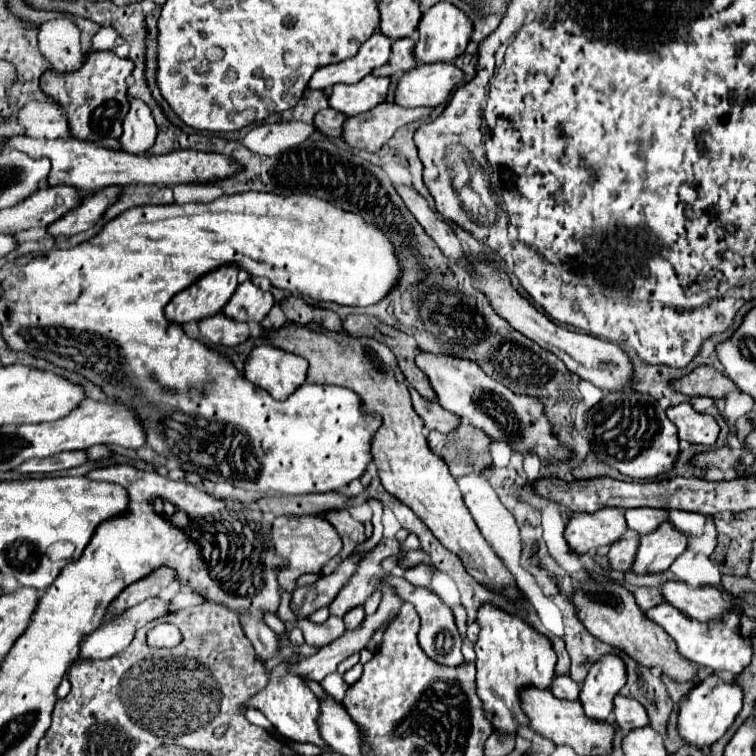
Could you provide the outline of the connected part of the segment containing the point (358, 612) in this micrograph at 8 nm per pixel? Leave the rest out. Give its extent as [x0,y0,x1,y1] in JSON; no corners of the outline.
[343,607,365,630]

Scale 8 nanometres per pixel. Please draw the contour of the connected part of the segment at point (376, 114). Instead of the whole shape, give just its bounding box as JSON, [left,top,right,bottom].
[341,103,431,153]

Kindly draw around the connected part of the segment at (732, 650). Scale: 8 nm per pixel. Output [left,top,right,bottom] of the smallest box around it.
[647,603,753,675]

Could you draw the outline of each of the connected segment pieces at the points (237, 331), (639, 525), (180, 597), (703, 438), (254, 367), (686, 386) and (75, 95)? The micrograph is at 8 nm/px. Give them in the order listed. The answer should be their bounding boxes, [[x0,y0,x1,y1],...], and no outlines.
[[199,313,249,347],[625,509,667,535],[171,592,208,610],[667,403,719,445],[245,345,307,401],[673,367,735,397],[41,51,133,143]]

